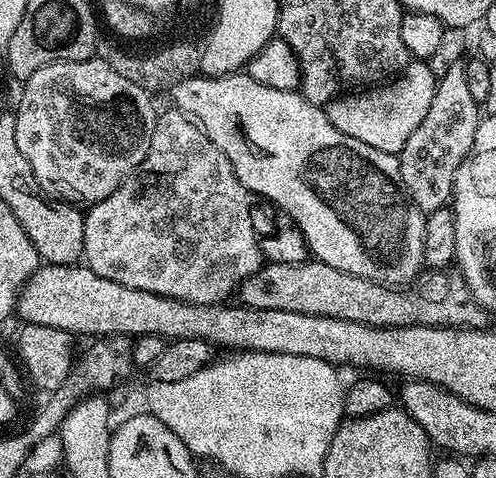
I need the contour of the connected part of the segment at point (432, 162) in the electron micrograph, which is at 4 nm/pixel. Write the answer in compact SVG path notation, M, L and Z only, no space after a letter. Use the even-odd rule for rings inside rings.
M465 63L453 64L444 75L437 77L436 94L432 94L432 106L424 114L424 122L404 142L404 150L397 153L400 178L406 193L424 214L438 211L451 203L454 194L456 170L472 150L480 119L480 106L468 90Z

